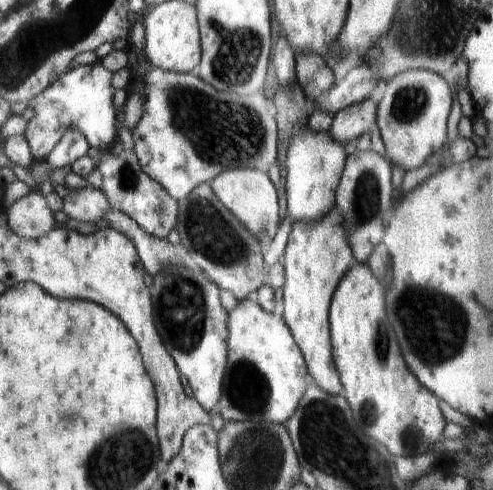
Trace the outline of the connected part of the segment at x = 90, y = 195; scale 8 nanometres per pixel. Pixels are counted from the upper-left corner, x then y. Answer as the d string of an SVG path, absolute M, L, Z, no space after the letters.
M86 187L71 192L70 189L61 189L64 206L63 211L70 218L75 218L79 222L97 223L100 218L111 208L101 189Z

